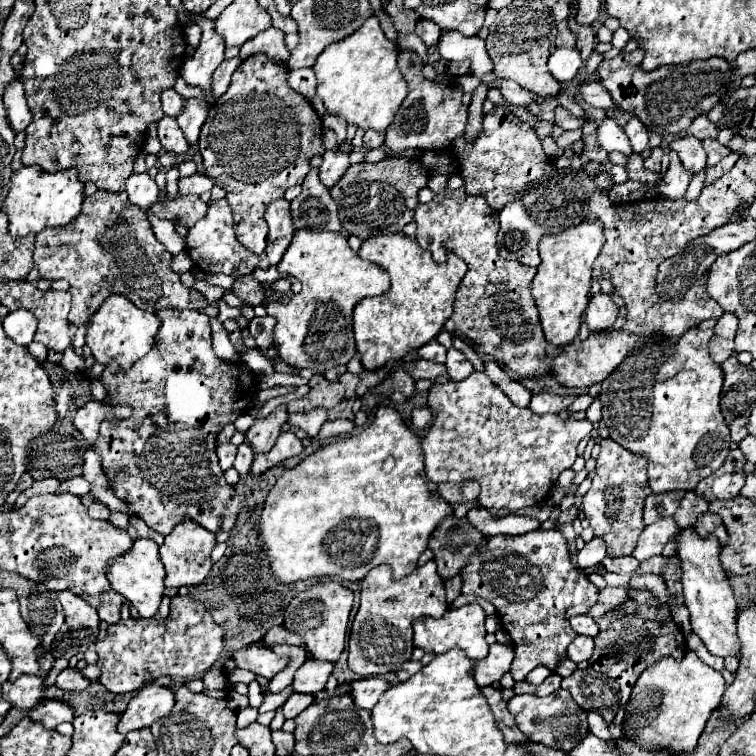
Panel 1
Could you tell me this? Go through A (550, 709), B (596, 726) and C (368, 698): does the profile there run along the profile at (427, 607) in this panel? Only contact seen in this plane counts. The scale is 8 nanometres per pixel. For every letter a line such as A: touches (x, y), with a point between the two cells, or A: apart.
A: apart
B: apart
C: touches (375, 676)

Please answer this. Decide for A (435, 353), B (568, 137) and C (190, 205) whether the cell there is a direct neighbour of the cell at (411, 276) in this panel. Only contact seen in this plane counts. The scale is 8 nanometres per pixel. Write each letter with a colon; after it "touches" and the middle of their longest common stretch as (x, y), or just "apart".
A: touches (423, 345)
B: apart
C: apart

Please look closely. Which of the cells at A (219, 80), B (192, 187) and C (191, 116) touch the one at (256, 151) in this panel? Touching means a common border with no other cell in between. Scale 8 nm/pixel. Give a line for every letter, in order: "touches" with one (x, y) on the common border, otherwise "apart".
A: touches (230, 81)
B: touches (209, 177)
C: touches (203, 124)

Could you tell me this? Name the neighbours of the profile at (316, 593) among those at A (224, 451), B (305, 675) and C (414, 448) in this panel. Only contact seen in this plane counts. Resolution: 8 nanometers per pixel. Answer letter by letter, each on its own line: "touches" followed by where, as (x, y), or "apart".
A: apart
B: touches (320, 660)
C: touches (332, 579)

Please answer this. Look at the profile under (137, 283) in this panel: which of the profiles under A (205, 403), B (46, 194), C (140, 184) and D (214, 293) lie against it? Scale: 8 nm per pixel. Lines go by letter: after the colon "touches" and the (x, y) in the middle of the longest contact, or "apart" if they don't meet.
A: touches (178, 309)
B: touches (66, 224)
C: touches (132, 202)
D: touches (202, 294)

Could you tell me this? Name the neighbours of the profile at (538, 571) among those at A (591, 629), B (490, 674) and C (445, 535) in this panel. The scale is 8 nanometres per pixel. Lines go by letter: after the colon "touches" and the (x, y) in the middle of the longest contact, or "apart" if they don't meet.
A: touches (570, 624)
B: touches (513, 659)
C: touches (472, 556)

